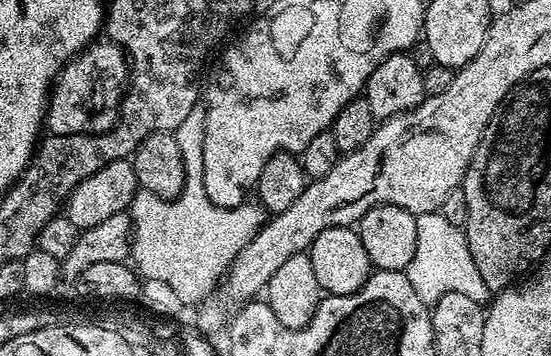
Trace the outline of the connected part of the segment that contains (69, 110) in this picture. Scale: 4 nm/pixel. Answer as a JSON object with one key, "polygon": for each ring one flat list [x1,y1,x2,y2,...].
{"polygon":[[99,43,76,53,59,69,45,109,45,128,50,135,107,132,119,119,119,106,129,83,129,57,117,44]]}

